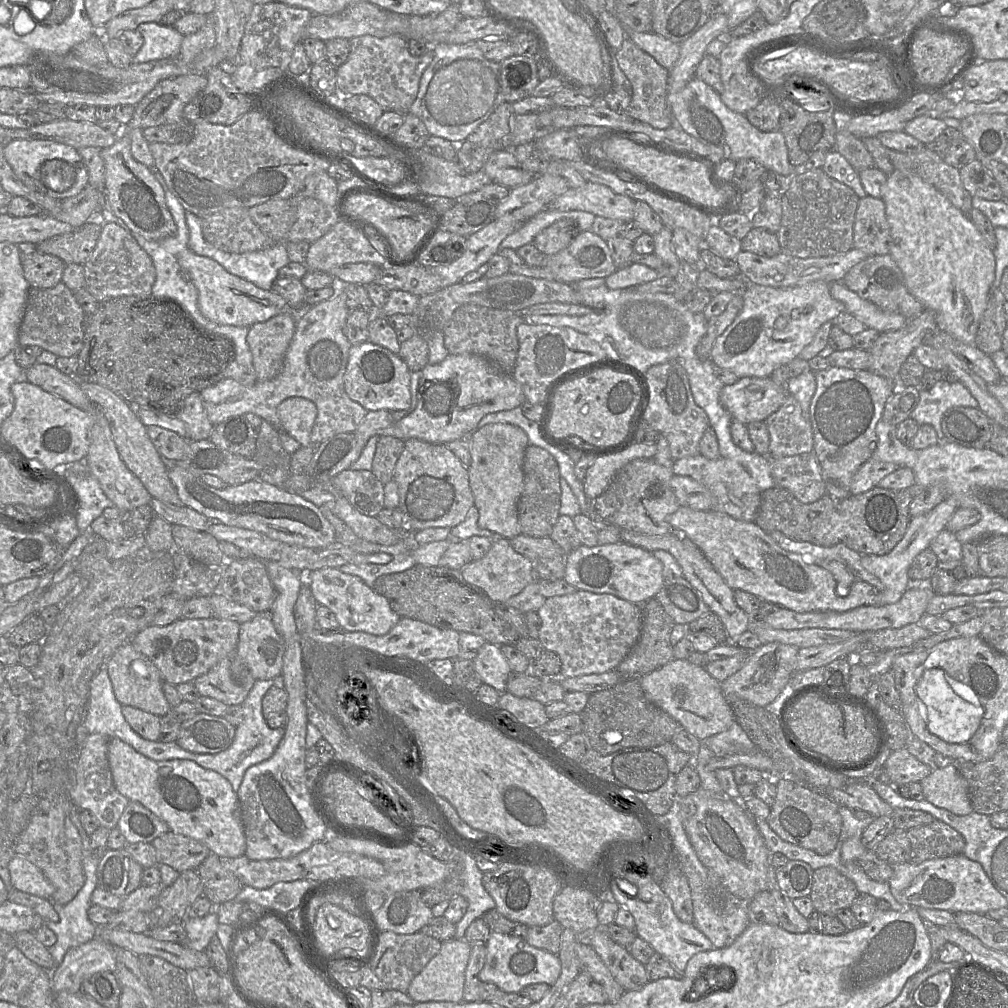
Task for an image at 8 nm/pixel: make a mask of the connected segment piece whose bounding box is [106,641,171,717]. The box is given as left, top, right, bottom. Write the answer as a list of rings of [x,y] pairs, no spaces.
[[[130,641],[120,646],[106,663],[109,678],[117,701],[159,717],[170,712],[171,706],[162,691],[163,680],[156,666],[142,653],[136,651]]]

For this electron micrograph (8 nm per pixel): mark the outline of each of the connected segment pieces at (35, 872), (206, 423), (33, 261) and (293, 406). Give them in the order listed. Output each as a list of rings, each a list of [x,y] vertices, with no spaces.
[[[16,854],[8,864],[12,887],[31,895],[51,900],[53,885],[41,870],[24,857]]]
[[[201,392],[190,394],[184,401],[177,416],[184,422],[189,441],[199,441],[209,438],[213,424],[208,419],[204,408]]]
[[[37,250],[29,254],[21,253],[21,265],[30,287],[53,288],[61,282],[66,264],[54,255]]]
[[[290,397],[277,407],[282,432],[301,444],[311,445],[311,431],[317,417],[316,405],[303,397]]]

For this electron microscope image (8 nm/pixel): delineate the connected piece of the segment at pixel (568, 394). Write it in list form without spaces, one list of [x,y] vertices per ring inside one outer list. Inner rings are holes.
[[[609,368],[559,386],[552,399],[548,433],[554,439],[572,436],[584,441],[584,447],[604,448],[615,445],[625,437],[630,418],[639,400],[640,389],[635,378]]]

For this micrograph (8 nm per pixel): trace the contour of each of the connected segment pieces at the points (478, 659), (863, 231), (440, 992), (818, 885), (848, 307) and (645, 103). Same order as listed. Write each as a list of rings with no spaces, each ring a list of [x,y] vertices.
[[[486,642],[473,659],[473,663],[474,672],[482,683],[490,685],[500,693],[506,692],[506,680],[511,669],[500,646]]]
[[[867,195],[859,200],[853,227],[853,247],[869,256],[889,254],[890,228],[883,199]]]
[[[464,938],[442,941],[439,952],[412,979],[407,994],[414,1002],[462,1002],[465,972],[470,958],[471,946]]]
[[[824,866],[813,871],[813,885],[809,897],[814,909],[825,915],[836,915],[841,909],[850,908],[859,892],[853,881],[831,866]]]
[[[843,282],[829,283],[831,296],[845,306],[845,310],[862,322],[868,329],[879,333],[896,331],[904,328],[909,320],[904,316],[886,312],[870,301],[862,299],[848,289]]]
[[[626,36],[621,47],[616,50],[619,67],[632,86],[631,102],[627,115],[647,123],[654,129],[665,130],[674,125],[672,110],[668,103],[667,84],[669,70],[662,67],[651,55],[640,49]]]

